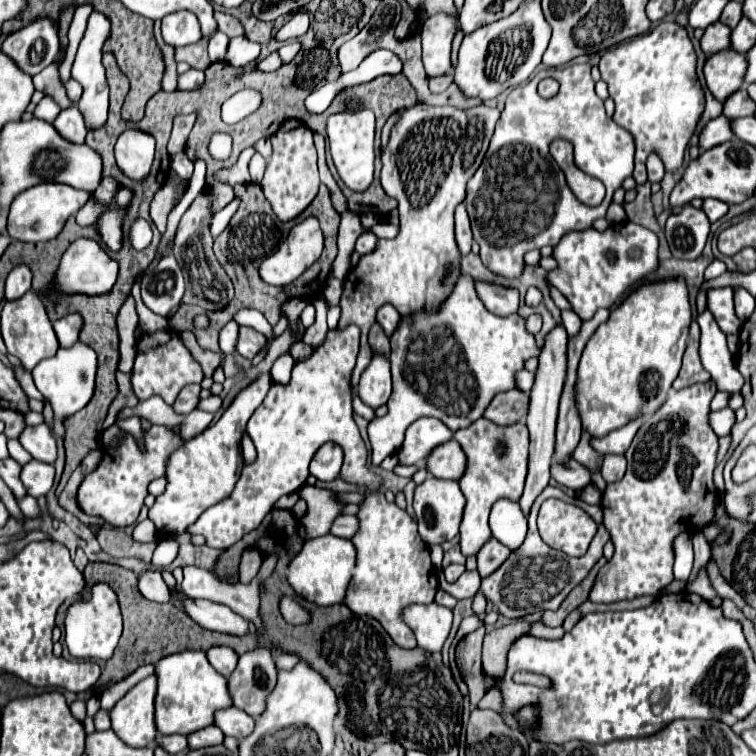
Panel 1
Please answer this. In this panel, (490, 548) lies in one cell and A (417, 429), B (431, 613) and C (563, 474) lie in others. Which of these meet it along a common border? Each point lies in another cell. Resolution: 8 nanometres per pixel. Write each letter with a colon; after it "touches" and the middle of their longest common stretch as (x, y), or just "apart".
A: apart
B: apart
C: apart

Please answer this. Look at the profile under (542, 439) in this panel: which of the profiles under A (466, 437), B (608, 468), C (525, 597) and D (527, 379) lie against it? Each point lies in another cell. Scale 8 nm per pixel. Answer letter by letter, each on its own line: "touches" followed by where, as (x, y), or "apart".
A: touches (527, 460)
B: apart
C: touches (535, 500)
D: touches (533, 382)

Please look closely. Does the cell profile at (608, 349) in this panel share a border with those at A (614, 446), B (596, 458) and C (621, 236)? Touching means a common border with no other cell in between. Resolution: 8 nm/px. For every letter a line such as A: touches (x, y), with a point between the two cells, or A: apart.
A: touches (617, 429)
B: touches (588, 433)
C: touches (627, 293)

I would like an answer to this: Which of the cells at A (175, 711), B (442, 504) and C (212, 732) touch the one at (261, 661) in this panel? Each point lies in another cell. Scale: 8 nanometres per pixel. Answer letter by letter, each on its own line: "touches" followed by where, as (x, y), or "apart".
A: touches (229, 691)
B: apart
C: apart

